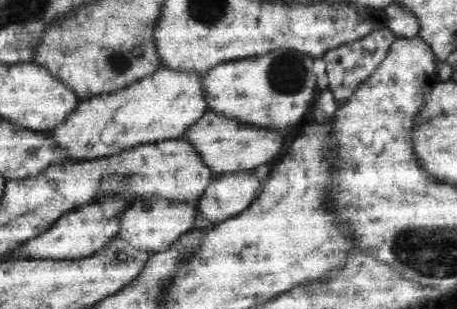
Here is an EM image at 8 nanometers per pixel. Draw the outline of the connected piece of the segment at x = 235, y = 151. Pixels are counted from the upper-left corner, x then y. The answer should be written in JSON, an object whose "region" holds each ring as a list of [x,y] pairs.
{"region":[[[211,110],[205,111],[183,136],[195,146],[203,162],[214,174],[255,170],[259,165],[265,165],[280,155],[281,147],[283,147],[283,139],[279,131],[259,129]]]}

